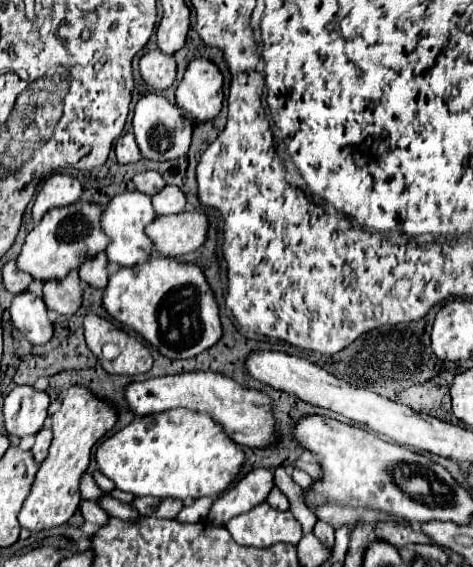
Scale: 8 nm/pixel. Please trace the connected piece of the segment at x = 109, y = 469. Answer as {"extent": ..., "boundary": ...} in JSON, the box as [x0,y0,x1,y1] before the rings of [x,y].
{"extent":[95,409,247,501],"boundary":[[[171,409],[163,413],[135,417],[133,423],[129,423],[125,429],[117,431],[113,437],[97,447],[95,459],[99,471],[107,475],[121,491],[129,491],[137,497],[173,497],[181,501],[185,501],[187,497],[219,497],[235,481],[247,461],[243,449],[223,433],[223,427],[211,415],[191,413],[187,409]]]}

